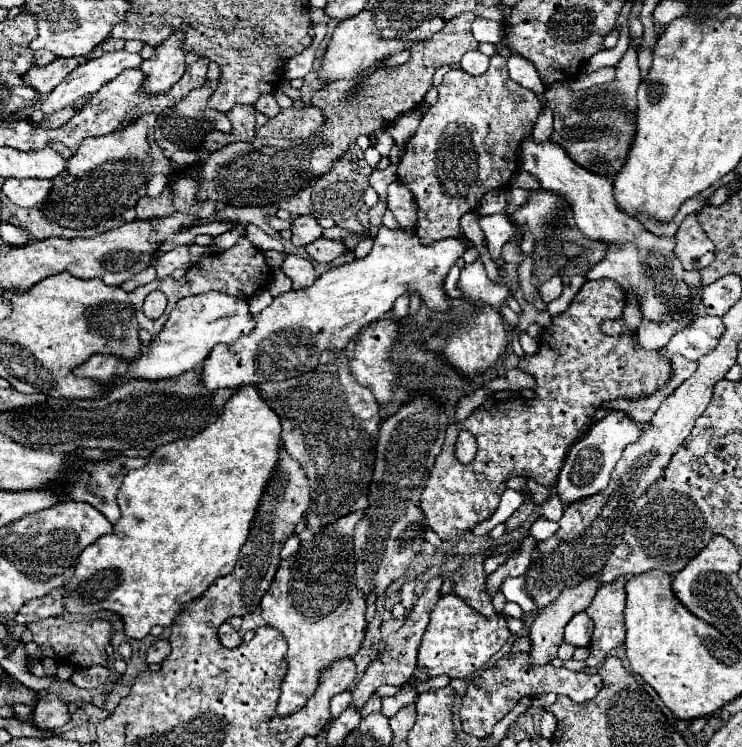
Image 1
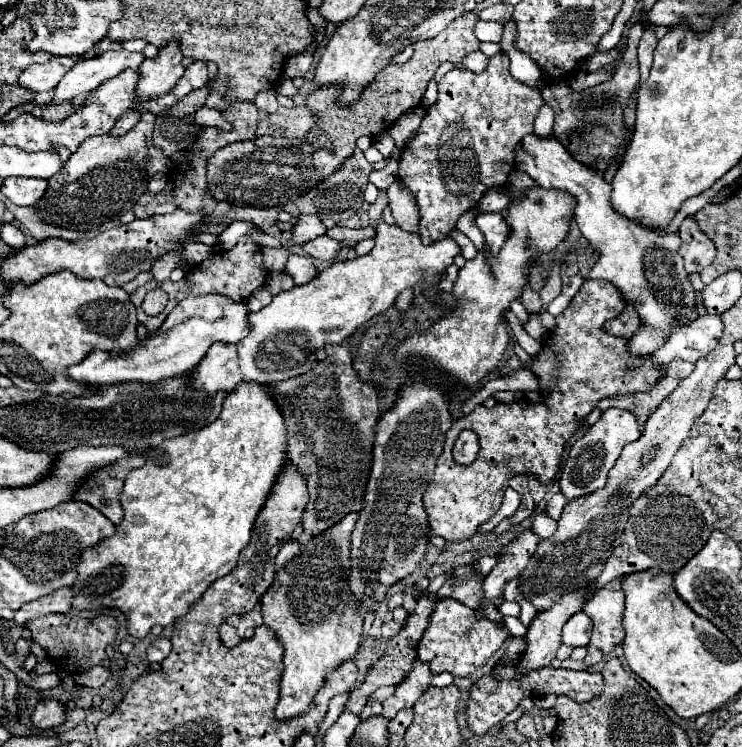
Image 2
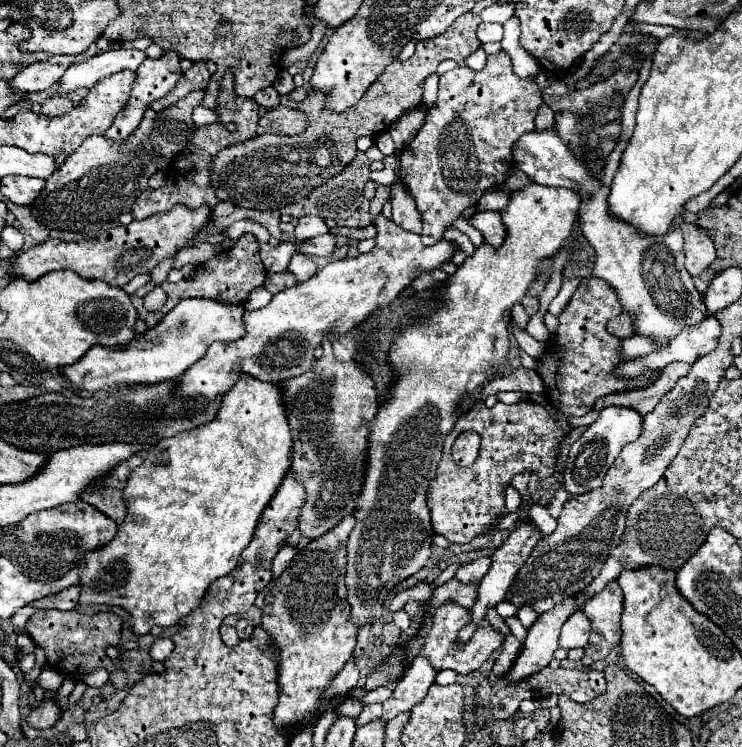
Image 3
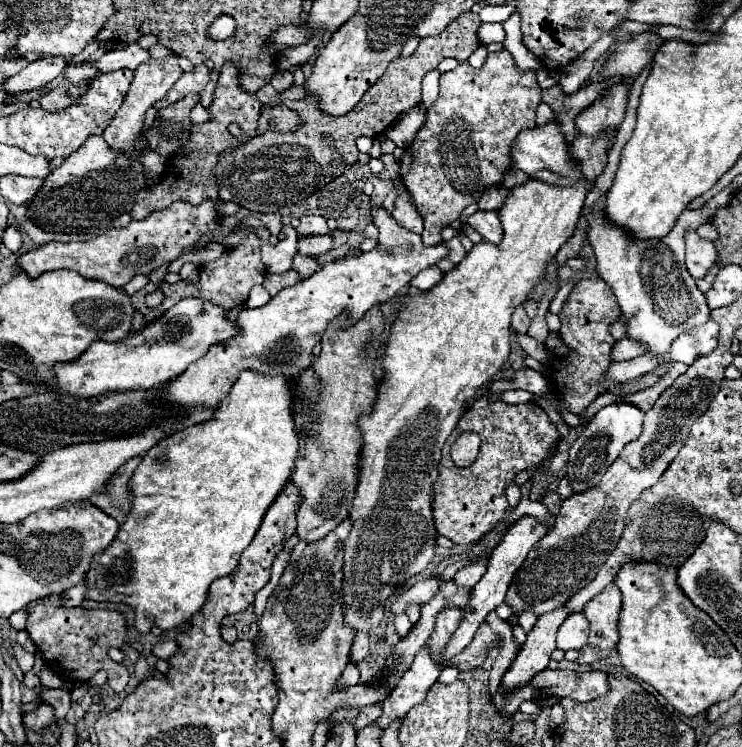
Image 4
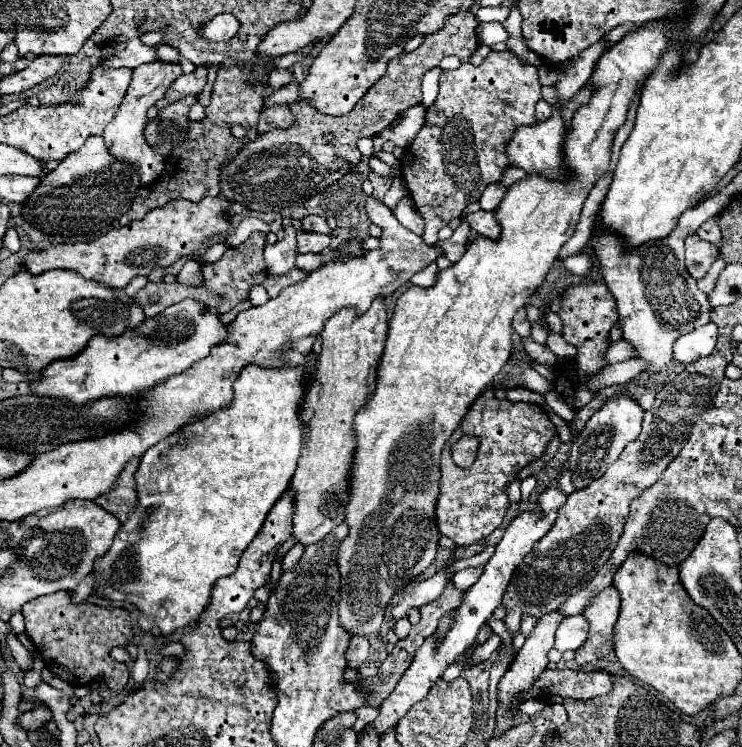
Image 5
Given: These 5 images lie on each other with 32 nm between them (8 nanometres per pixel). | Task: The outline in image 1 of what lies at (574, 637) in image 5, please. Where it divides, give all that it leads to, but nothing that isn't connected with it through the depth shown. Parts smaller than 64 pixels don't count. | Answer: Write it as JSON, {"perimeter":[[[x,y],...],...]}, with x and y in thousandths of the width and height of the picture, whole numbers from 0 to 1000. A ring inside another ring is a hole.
{"perimeter":[[[782,819],[763,835],[760,857],[774,862],[774,865],[792,865],[795,862],[795,851],[798,851],[798,841],[801,841],[801,835],[792,827],[792,822]]]}

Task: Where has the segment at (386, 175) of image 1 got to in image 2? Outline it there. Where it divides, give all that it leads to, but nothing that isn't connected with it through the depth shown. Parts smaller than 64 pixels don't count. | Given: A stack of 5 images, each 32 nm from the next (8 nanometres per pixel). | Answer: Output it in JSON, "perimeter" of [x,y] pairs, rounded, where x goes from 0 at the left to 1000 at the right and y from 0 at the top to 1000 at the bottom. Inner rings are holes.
{"perimeter":[[[523,212],[523,220],[518,228],[504,228],[499,233],[499,244],[512,254],[512,257],[520,257],[520,252],[536,241],[536,217],[531,212]]]}

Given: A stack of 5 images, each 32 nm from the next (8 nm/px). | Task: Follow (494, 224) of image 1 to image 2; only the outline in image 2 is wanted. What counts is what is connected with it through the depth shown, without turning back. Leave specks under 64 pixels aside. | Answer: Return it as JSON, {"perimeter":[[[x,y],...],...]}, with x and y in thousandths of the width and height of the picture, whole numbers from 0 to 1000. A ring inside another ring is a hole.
{"perimeter":[[[666,284],[666,286],[644,286],[642,300],[650,308],[650,313],[655,316],[655,329],[660,332],[660,340],[671,343],[677,327],[687,316],[687,303],[682,300],[679,289],[671,286],[671,284]]]}

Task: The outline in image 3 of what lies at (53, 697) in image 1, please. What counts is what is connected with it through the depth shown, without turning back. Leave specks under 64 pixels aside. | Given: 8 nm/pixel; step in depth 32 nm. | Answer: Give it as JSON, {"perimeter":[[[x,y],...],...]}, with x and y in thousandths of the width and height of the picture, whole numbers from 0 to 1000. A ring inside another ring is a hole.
{"perimeter":[[[59,937],[59,945],[51,945],[40,953],[38,959],[38,972],[43,975],[70,975],[78,964],[81,964],[84,953],[81,953],[81,945],[73,940],[73,937]]]}

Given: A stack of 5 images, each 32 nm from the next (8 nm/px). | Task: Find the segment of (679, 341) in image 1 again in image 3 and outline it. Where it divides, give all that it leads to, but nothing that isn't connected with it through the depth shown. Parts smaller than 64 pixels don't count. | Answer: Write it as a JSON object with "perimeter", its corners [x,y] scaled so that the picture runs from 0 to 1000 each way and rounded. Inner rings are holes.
{"perimeter":[[[951,423],[943,434],[935,434],[935,439],[922,439],[916,447],[911,447],[898,466],[889,466],[868,479],[841,485],[833,490],[833,501],[852,506],[871,498],[873,493],[889,495],[908,482],[935,487],[943,477],[951,477],[965,466],[970,447],[970,431],[962,423]]]}

